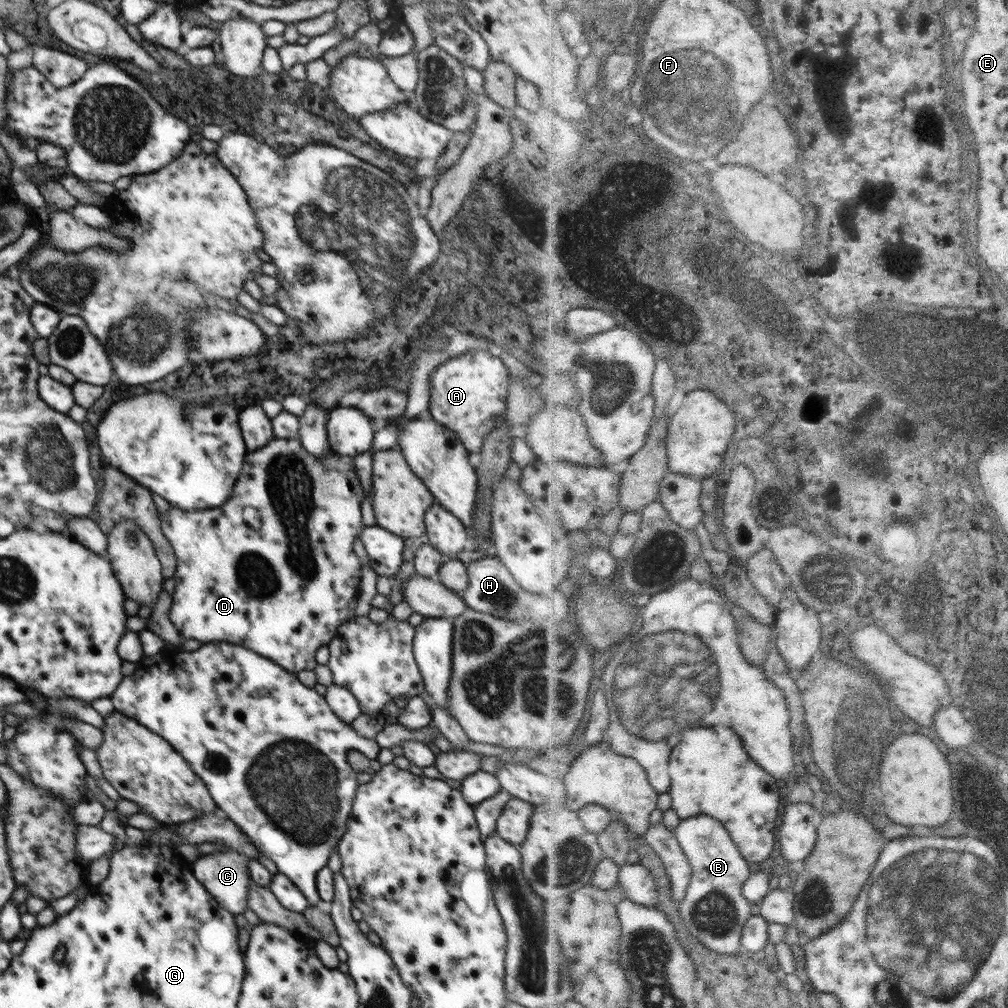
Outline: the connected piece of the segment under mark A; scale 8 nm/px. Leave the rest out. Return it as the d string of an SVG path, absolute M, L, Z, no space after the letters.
M467 350L464 354L453 356L451 352L448 358L440 365L430 377L430 406L429 411L431 417L438 422L439 425L445 426L458 435L462 446L469 453L481 453L482 445L485 438L493 432L499 421L507 417L507 407L511 398L509 397L509 370L500 357L492 351Z

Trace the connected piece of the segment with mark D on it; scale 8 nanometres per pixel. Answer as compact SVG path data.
M299 437L283 439L283 438L274 438L267 442L264 448L260 448L260 450L256 450L256 452L248 451L245 456L245 461L240 473L240 478L236 479L234 485L234 492L232 496L228 500L226 500L226 504L222 504L220 508L215 509L204 509L199 511L187 511L183 508L178 508L177 506L171 505L170 510L166 512L166 514L159 514L161 531L165 534L165 537L169 539L170 544L172 545L173 552L176 557L176 572L174 573L174 582L175 589L171 594L173 601L171 603L169 618L174 623L174 626L177 628L178 632L182 635L186 640L193 639L199 641L202 645L208 643L216 643L216 642L226 642L232 644L238 644L239 646L245 647L248 650L252 650L256 652L256 654L261 655L263 658L268 659L268 661L275 662L284 670L297 674L302 670L312 670L318 666L316 661L316 652L318 652L318 648L320 646L328 646L328 643L332 641L334 635L337 633L337 628L344 622L352 620L352 618L356 617L354 608L356 608L356 601L360 596L360 578L361 578L361 568L360 560L358 556L354 553L354 540L358 538L358 532L363 529L364 525L362 524L362 515L360 514L360 502L364 500L364 490L362 490L362 484L358 482L358 476L356 476L356 472L354 472L354 466L352 466L352 458L350 456L344 456L340 454L333 453L330 451L330 454L326 455L323 459L316 458L312 454L308 454L304 448L302 448L302 444L300 444Z

